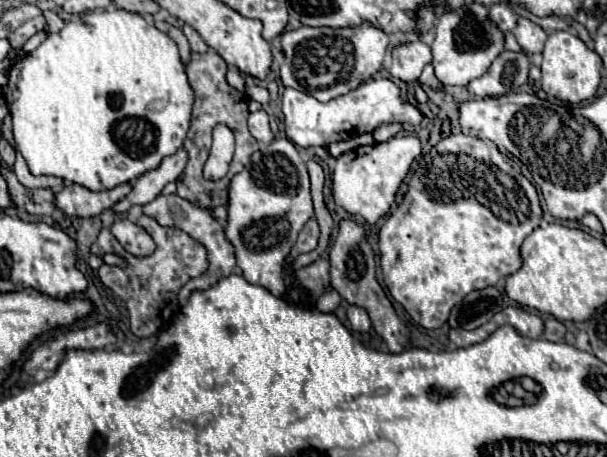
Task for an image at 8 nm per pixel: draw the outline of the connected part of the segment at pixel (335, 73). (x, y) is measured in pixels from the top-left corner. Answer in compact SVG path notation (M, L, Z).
M364 21L358 27L330 29L330 27L300 27L282 33L284 63L280 67L280 79L284 87L308 93L314 99L328 103L340 95L354 91L360 83L374 77L380 71L388 53L390 35L372 23Z

